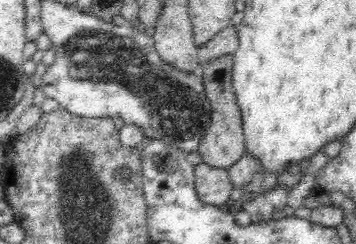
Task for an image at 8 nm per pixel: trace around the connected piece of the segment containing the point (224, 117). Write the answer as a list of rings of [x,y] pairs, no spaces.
[[[222,55],[200,65],[206,98],[211,104],[211,125],[200,140],[197,151],[203,162],[212,167],[229,169],[246,151],[243,120],[233,88],[233,55]]]

